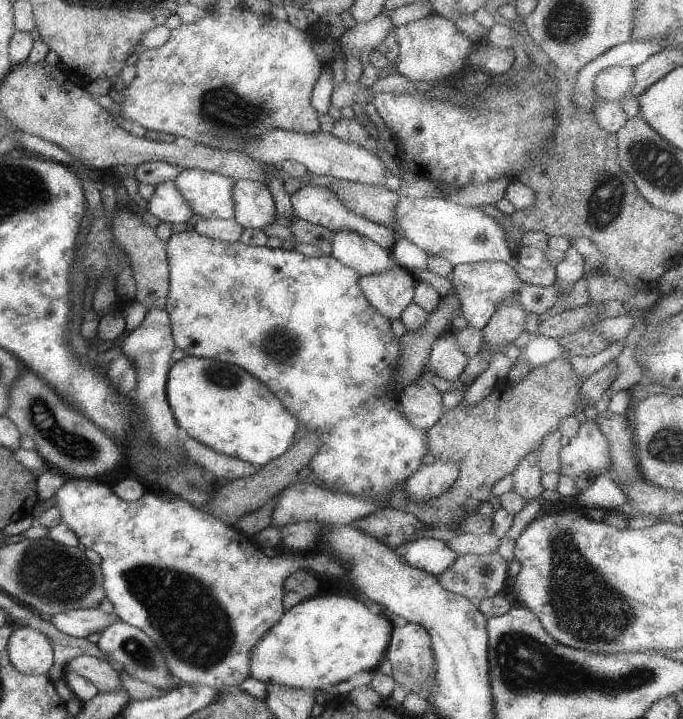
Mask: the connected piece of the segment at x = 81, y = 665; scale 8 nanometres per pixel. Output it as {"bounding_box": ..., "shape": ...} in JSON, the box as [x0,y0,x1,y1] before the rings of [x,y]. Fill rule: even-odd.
{"bounding_box":[64,655,124,692],"shape":[[[82,655],[72,658],[64,670],[66,673],[76,672],[78,676],[86,678],[98,688],[99,692],[114,692],[124,688],[119,669],[96,656]]]}

